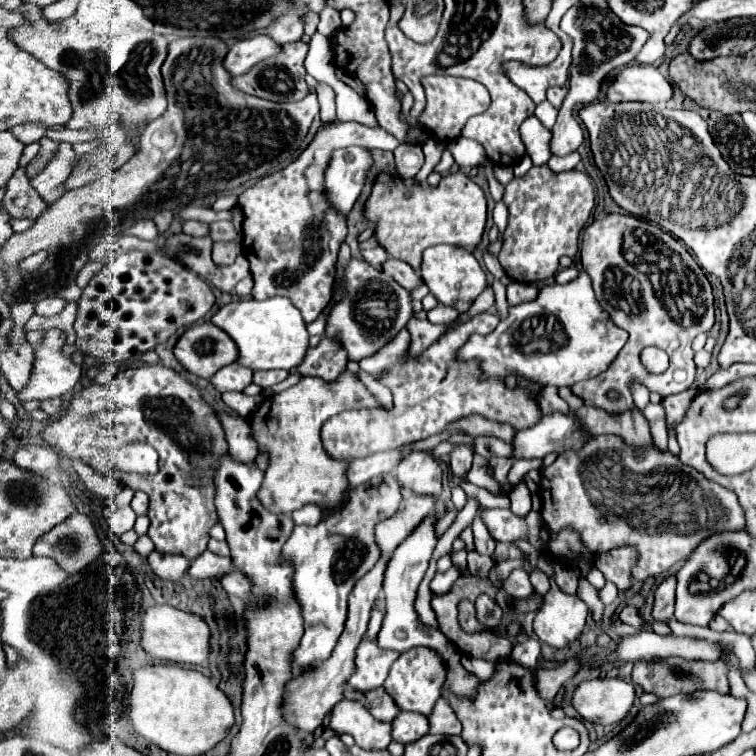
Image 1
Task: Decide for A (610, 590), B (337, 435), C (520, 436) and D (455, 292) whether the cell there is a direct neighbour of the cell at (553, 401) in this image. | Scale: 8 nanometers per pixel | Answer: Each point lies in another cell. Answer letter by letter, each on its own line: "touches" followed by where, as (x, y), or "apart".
A: apart
B: touches (538, 403)
C: touches (555, 411)
D: apart

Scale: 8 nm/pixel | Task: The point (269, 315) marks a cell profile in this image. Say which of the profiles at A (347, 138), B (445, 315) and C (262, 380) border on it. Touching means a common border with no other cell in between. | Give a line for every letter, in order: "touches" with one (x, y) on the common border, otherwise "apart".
A: touches (284, 297)
B: apart
C: touches (271, 370)

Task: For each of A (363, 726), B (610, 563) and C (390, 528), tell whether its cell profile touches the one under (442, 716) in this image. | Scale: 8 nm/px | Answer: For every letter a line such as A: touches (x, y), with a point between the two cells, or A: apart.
A: apart
B: apart
C: apart

